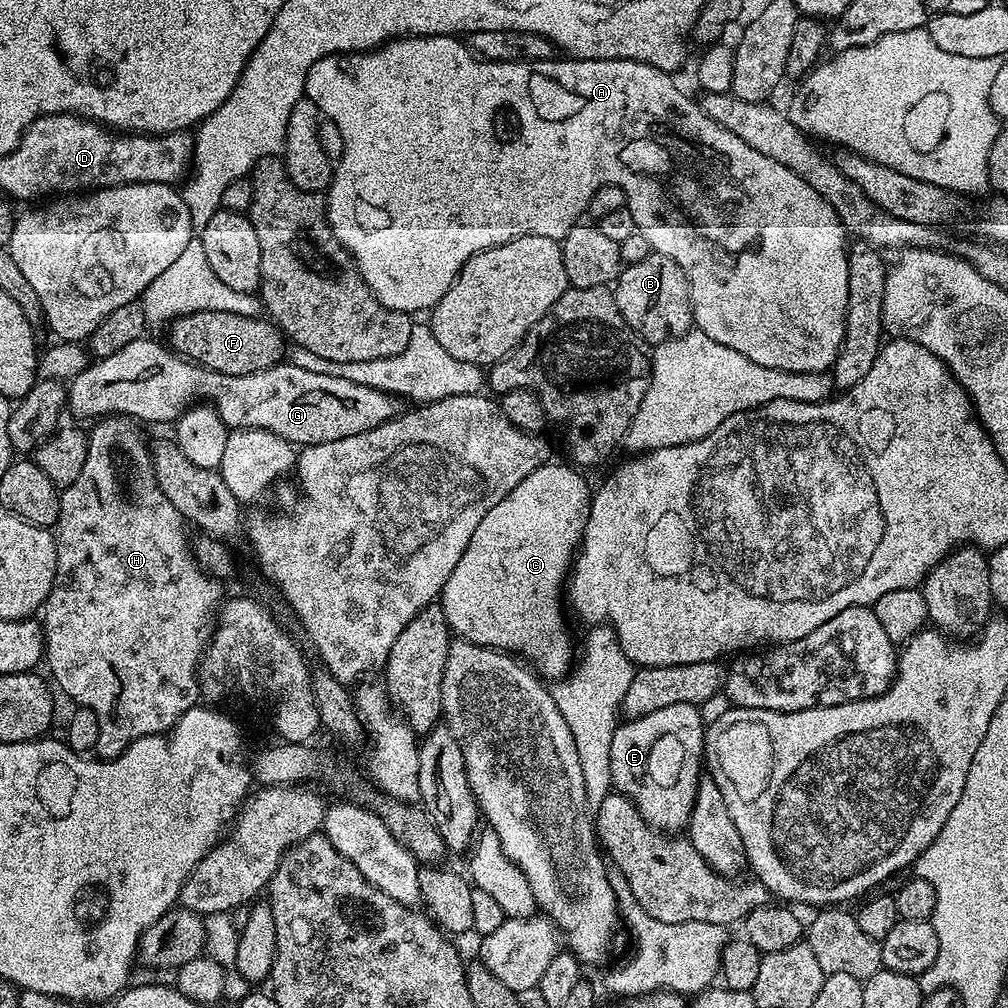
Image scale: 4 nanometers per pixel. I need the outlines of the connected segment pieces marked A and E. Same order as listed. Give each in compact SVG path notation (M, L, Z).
M455 35L401 36L400 39L389 40L387 44L382 44L370 52L342 52L334 56L324 56L318 62L314 62L314 66L310 66L304 83L304 96L314 101L316 107L320 109L321 117L327 123L329 120L336 127L336 132L340 135L341 142L344 143L344 153L341 154L340 161L338 159L335 161L332 183L329 184L326 193L330 226L340 245L347 248L348 253L356 261L356 266L366 282L366 286L376 295L378 302L382 306L392 308L395 312L417 314L416 312L422 311L423 308L431 310L436 307L437 302L446 294L446 290L450 290L450 286L456 280L456 275L460 273L464 263L476 252L484 252L487 248L497 248L500 244L513 240L515 236L541 236L563 241L565 234L575 224L581 223L582 217L588 211L590 198L594 198L594 190L598 190L598 186L613 184L624 192L627 207L631 208L636 219L636 231L643 234L646 242L650 242L653 252L661 252L667 258L672 258L684 272L689 288L689 300L692 303L692 318L699 331L714 338L714 342L722 342L722 346L730 346L730 350L738 350L738 354L750 358L750 362L754 362L758 366L766 366L783 372L827 373L831 369L832 363L835 362L836 355L840 352L840 343L844 337L845 306L848 300L848 248L846 243L844 244L846 229L843 222L838 218L834 206L830 206L830 202L826 202L826 198L822 198L822 194L818 194L818 190L814 190L814 186L810 186L810 182L806 182L798 174L794 174L794 170L786 170L786 166L782 166L782 162L774 162L774 158L766 158L766 154L758 154L758 150L754 150L754 146L746 146L746 142L742 142L742 138L738 138L738 134L730 134L730 130L718 126L718 122L714 122L714 118L707 116L700 108L699 103L695 99L691 100L672 80L675 79L669 73L637 60L573 60L571 58L523 60L522 62L481 60L463 39L457 38Z
M694 704L662 706L662 710L654 710L637 720L625 719L612 731L609 760L612 788L632 801L640 817L657 832L680 834L688 827L704 755L706 720L700 717L700 712Z

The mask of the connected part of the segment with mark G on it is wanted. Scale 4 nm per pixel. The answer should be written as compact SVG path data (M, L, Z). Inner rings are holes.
M141 338L130 342L130 346L122 346L118 354L110 354L93 359L88 367L70 380L67 385L69 413L73 412L80 420L91 421L93 418L117 415L126 416L133 421L145 420L148 424L168 424L179 420L185 408L197 402L207 402L218 418L229 430L237 428L261 428L267 432L278 434L293 446L307 446L334 442L338 438L350 438L354 434L362 434L366 430L374 430L386 422L390 422L402 411L402 404L395 396L382 390L374 390L370 386L362 386L358 382L350 382L332 372L318 374L306 370L303 363L288 364L281 362L272 368L258 370L254 374L231 376L218 374L214 370L185 360L183 356L173 352L163 343L158 344L149 338Z

